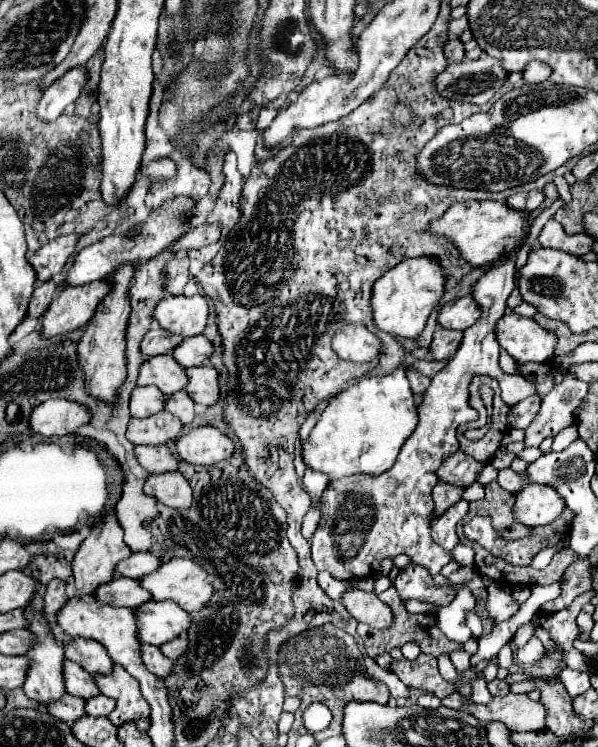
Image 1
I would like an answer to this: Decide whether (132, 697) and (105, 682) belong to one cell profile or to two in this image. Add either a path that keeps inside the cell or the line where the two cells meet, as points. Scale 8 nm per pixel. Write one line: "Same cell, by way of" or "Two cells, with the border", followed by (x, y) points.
Same cell, by way of (118, 684)

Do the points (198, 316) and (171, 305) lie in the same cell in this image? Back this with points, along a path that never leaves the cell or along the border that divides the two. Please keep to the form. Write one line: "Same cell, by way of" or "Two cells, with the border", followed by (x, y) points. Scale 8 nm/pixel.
Same cell, by way of (185, 315)

